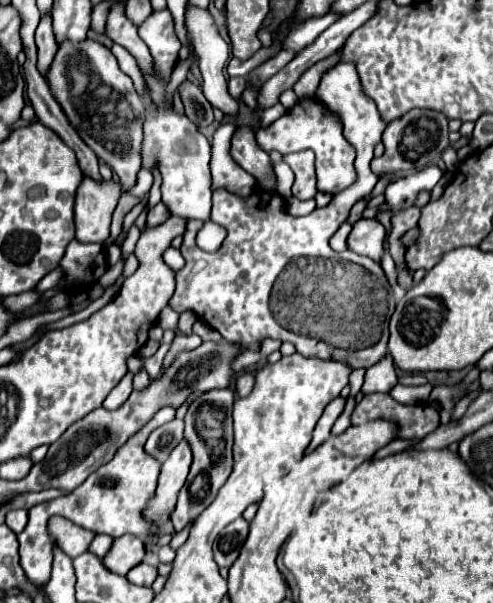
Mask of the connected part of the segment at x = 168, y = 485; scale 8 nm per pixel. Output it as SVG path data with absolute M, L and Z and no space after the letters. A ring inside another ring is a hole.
M183 439L167 457L167 461L161 467L161 475L159 475L159 485L155 491L155 497L149 501L147 507L147 517L155 519L155 521L163 521L171 515L171 511L175 509L177 503L177 493L183 487L189 467L191 467L191 445L187 445L187 441Z

